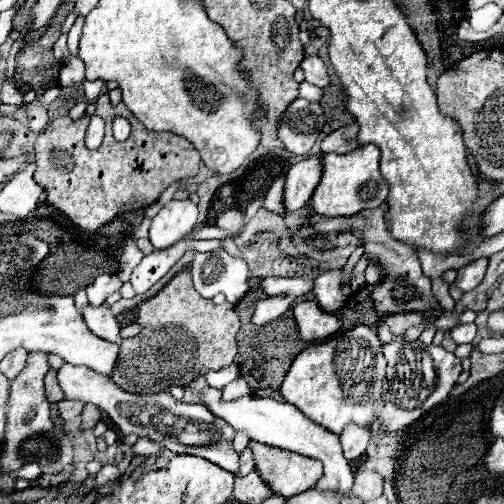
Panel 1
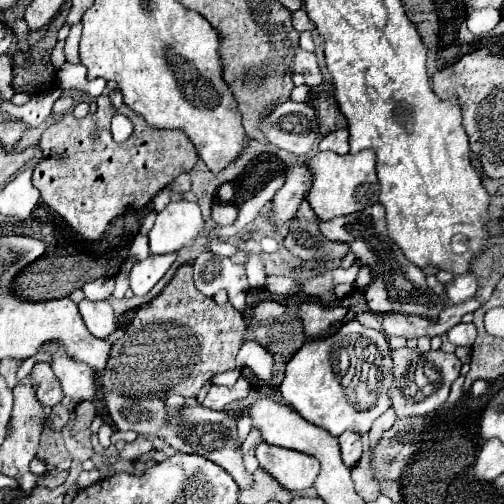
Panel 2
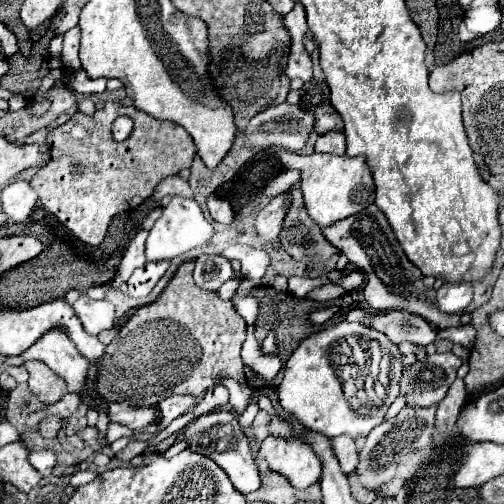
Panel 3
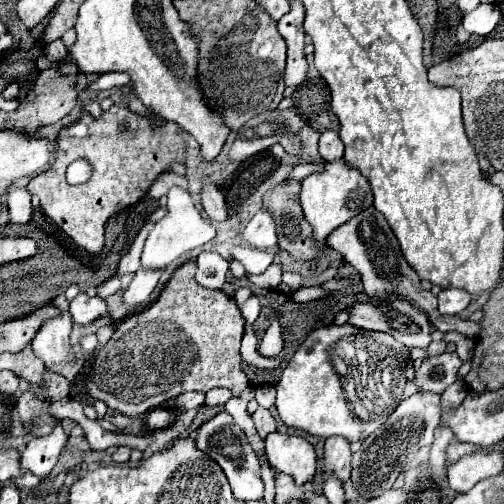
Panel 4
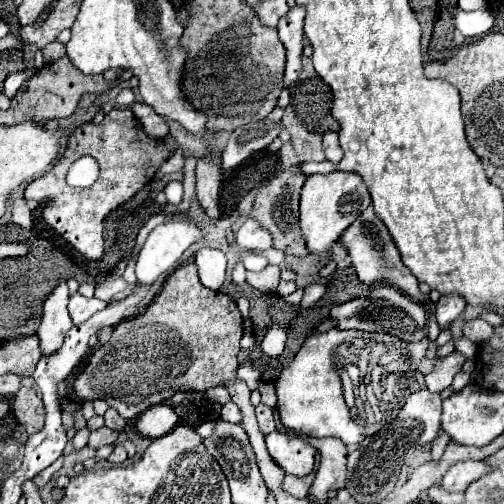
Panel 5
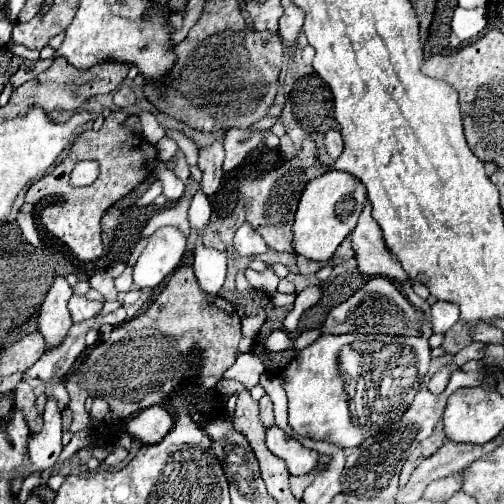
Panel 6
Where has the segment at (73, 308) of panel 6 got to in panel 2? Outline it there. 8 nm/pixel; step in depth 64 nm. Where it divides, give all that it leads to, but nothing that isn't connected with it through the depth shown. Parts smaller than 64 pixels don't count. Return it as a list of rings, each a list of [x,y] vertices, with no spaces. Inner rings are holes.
[[[82,300],[78,304],[78,308],[80,308],[80,314],[86,322],[86,328],[96,338],[106,338],[112,332],[116,332],[116,316],[114,316],[108,300],[102,300],[102,302]]]

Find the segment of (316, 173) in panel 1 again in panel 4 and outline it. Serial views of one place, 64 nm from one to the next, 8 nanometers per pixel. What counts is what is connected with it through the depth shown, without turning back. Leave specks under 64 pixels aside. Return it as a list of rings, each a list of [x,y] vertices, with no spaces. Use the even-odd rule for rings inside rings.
[[[258,210],[254,218],[248,222],[244,228],[244,240],[260,250],[268,250],[278,242],[276,236],[276,222],[272,218],[272,212],[268,210]]]

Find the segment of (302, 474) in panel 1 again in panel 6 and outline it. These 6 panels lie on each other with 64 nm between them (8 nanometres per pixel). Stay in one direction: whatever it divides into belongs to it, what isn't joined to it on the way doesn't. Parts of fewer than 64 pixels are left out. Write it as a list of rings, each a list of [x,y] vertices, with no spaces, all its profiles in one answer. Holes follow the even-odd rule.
[[[272,426],[266,432],[266,446],[274,456],[278,456],[286,462],[288,472],[292,476],[308,474],[318,464],[318,452],[316,450],[308,450],[298,440],[288,438],[278,426]]]

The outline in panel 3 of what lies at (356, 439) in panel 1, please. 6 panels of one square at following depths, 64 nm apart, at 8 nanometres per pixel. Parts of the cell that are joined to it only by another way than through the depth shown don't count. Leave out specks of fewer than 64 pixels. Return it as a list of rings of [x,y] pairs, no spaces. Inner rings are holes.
[[[348,434],[336,436],[336,438],[332,438],[332,446],[340,460],[340,466],[344,468],[346,474],[350,474],[358,464],[358,448],[356,448],[354,438],[350,438]]]

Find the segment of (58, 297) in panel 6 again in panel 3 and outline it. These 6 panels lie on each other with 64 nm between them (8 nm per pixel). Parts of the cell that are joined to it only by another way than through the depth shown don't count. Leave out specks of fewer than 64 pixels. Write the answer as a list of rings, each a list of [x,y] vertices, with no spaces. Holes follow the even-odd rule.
[[[48,332],[42,336],[26,354],[14,358],[12,364],[22,364],[26,360],[42,360],[48,368],[52,368],[68,386],[68,392],[82,394],[86,388],[86,372],[88,360],[72,348],[72,342],[64,336],[64,332]]]

